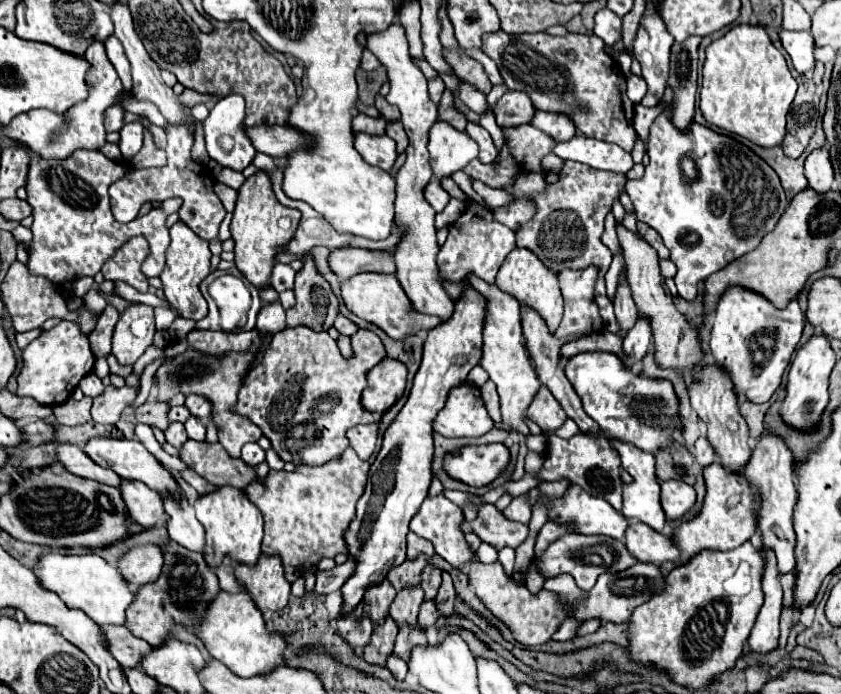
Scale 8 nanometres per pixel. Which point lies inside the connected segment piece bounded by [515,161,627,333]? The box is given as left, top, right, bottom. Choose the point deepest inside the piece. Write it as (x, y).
(565, 233)

